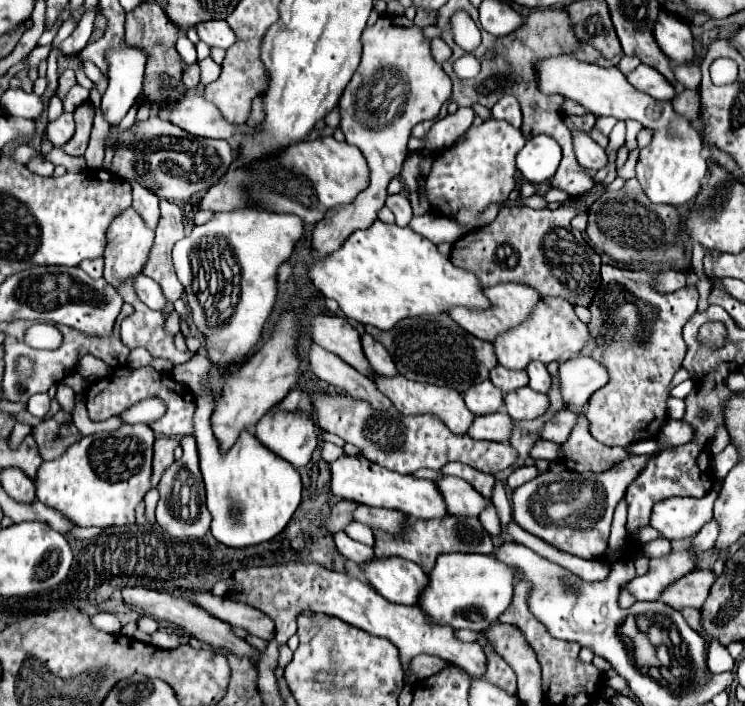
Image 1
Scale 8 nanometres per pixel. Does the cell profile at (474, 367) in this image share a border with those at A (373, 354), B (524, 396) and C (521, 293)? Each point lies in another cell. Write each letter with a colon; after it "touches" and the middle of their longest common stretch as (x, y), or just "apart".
A: touches (386, 350)
B: apart
C: touches (467, 332)

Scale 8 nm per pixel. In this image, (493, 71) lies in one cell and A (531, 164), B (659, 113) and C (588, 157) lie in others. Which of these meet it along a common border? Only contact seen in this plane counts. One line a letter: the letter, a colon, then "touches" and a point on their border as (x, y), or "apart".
A: touches (557, 143)
B: touches (552, 57)
C: touches (576, 157)

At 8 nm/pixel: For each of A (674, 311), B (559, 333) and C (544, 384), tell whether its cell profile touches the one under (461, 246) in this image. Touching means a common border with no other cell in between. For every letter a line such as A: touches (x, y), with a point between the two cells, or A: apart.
A: touches (599, 286)
B: touches (560, 298)
C: apart

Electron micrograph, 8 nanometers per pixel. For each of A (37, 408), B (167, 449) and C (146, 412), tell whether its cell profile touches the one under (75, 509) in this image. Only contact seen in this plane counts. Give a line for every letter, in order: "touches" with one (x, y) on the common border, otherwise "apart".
A: apart
B: touches (151, 463)
C: touches (136, 423)

